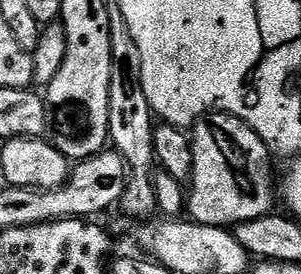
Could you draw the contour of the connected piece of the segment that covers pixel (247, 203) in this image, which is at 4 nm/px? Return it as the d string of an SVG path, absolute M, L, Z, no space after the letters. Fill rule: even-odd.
M209 113L203 119L196 120L190 131L194 165L192 178L186 187L186 211L191 222L222 227L235 228L237 223L254 221L263 215L273 214L275 203L278 203L278 187L272 183L273 152L250 129L248 123L243 123L238 117L223 113Z

